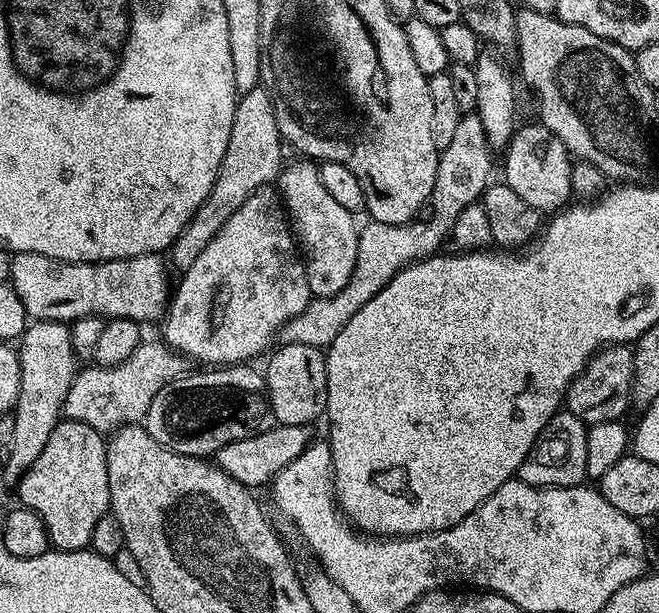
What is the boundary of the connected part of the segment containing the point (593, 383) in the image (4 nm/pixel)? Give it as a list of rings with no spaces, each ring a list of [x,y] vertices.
[[[626,344],[607,345],[588,361],[588,365],[569,384],[566,393],[567,411],[573,412],[584,426],[620,420],[623,412],[630,408],[633,378],[632,348]]]

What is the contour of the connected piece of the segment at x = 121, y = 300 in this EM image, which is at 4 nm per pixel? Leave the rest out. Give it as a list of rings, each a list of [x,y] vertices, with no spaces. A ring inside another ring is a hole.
[[[17,252],[12,256],[10,283],[25,313],[33,321],[71,322],[84,316],[108,320],[126,318],[137,322],[159,321],[170,303],[169,265],[160,254],[135,256],[125,260],[102,260],[94,264],[75,264],[46,258],[37,252]]]

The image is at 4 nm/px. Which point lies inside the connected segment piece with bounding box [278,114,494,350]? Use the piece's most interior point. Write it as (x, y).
(465, 168)

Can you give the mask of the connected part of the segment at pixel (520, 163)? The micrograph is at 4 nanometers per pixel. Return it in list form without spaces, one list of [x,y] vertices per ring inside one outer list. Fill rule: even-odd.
[[[521,123],[512,135],[512,141],[508,143],[503,156],[503,183],[508,184],[510,190],[514,190],[518,198],[522,198],[522,202],[526,202],[541,214],[553,213],[569,203],[572,196],[570,170],[574,160],[566,150],[564,143],[545,124]]]

